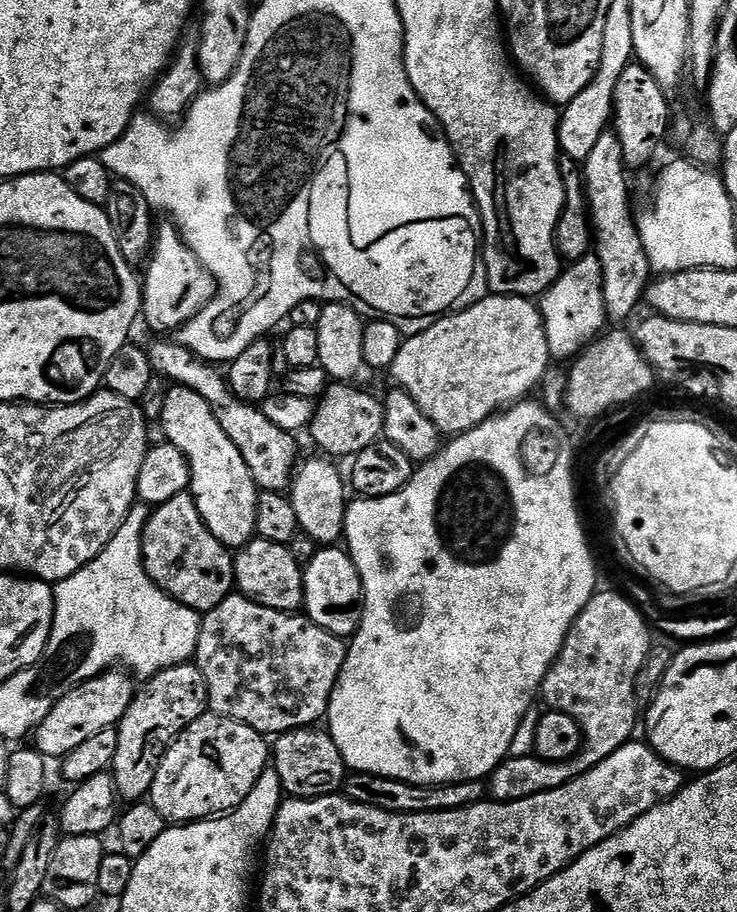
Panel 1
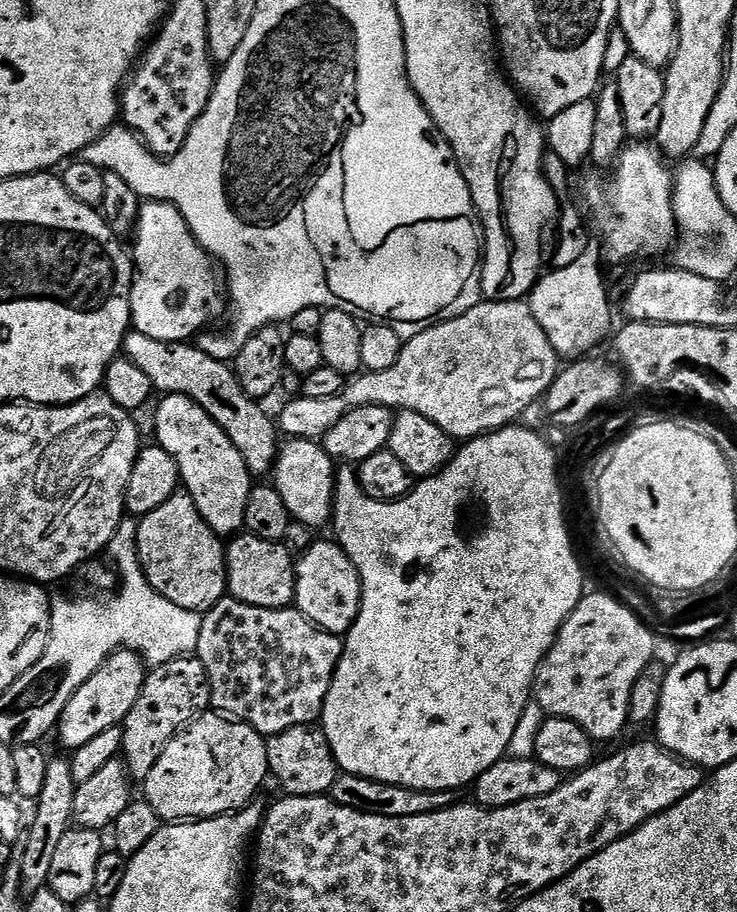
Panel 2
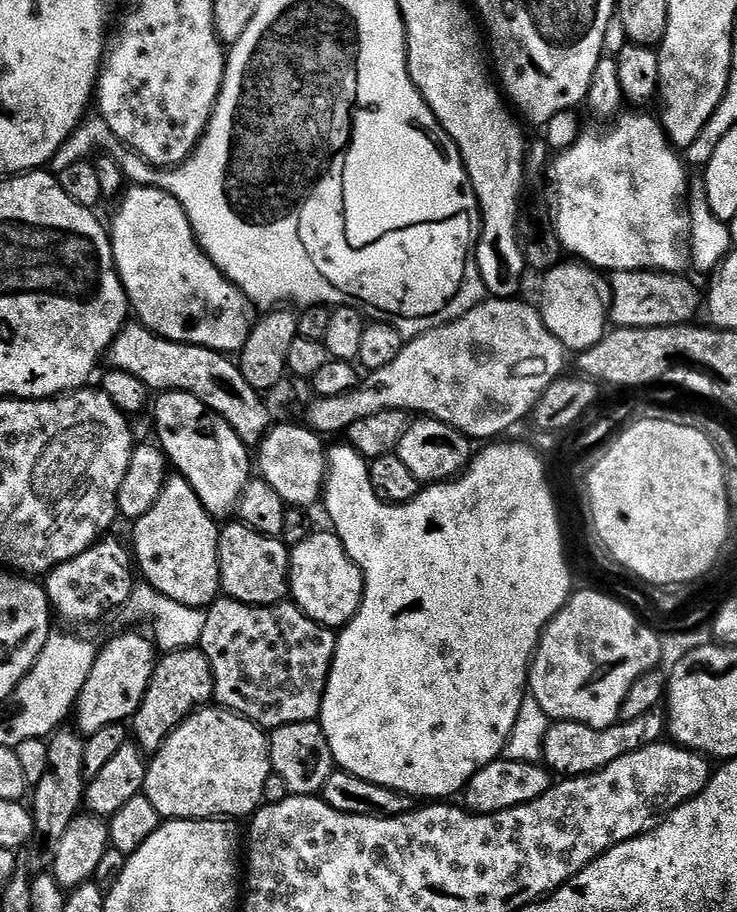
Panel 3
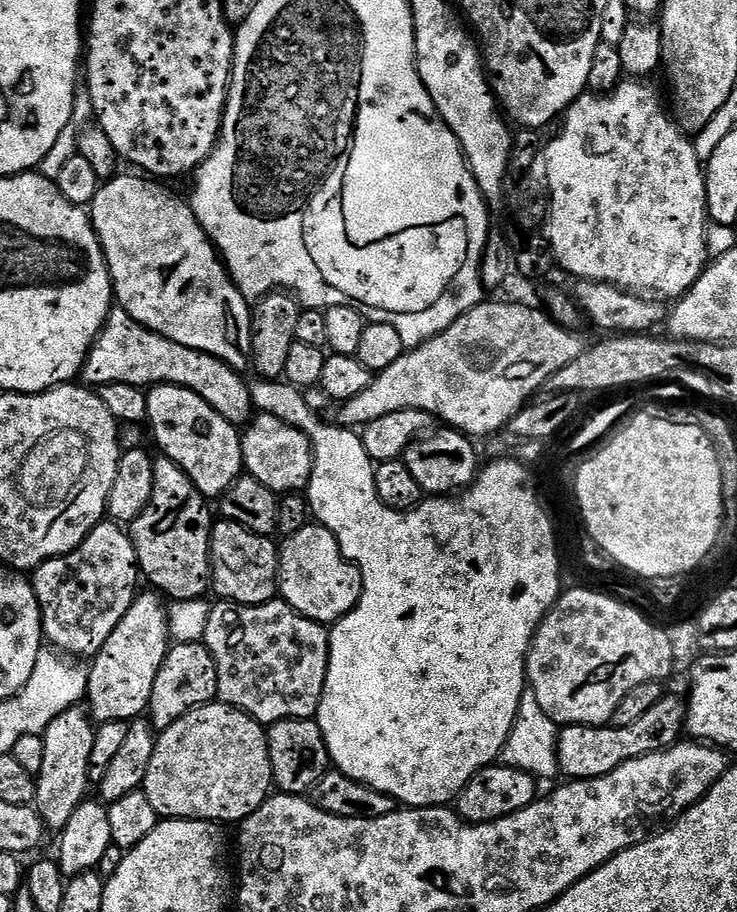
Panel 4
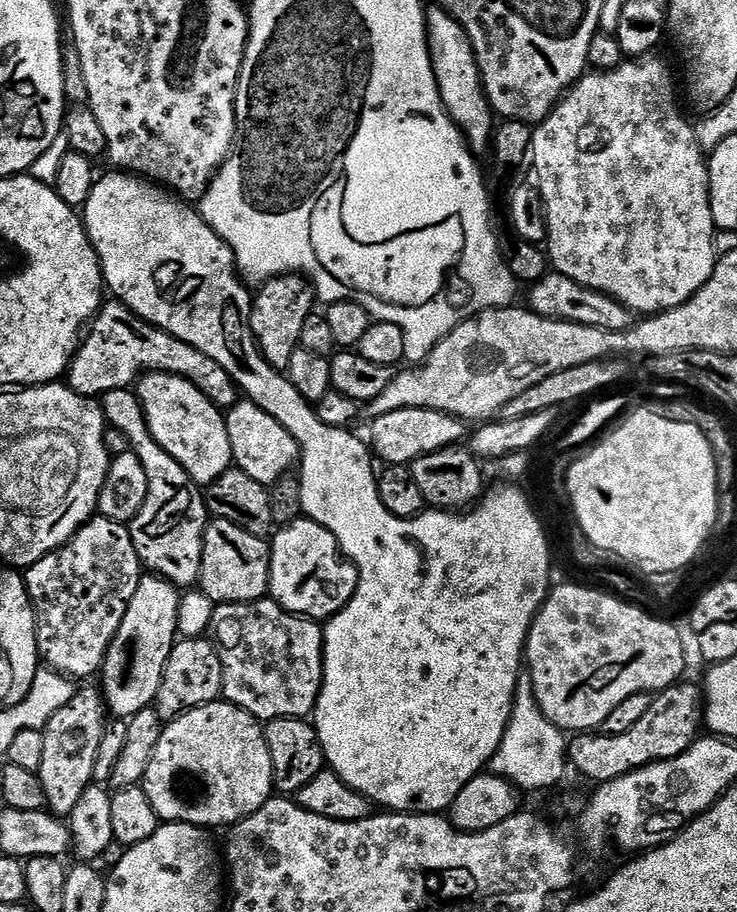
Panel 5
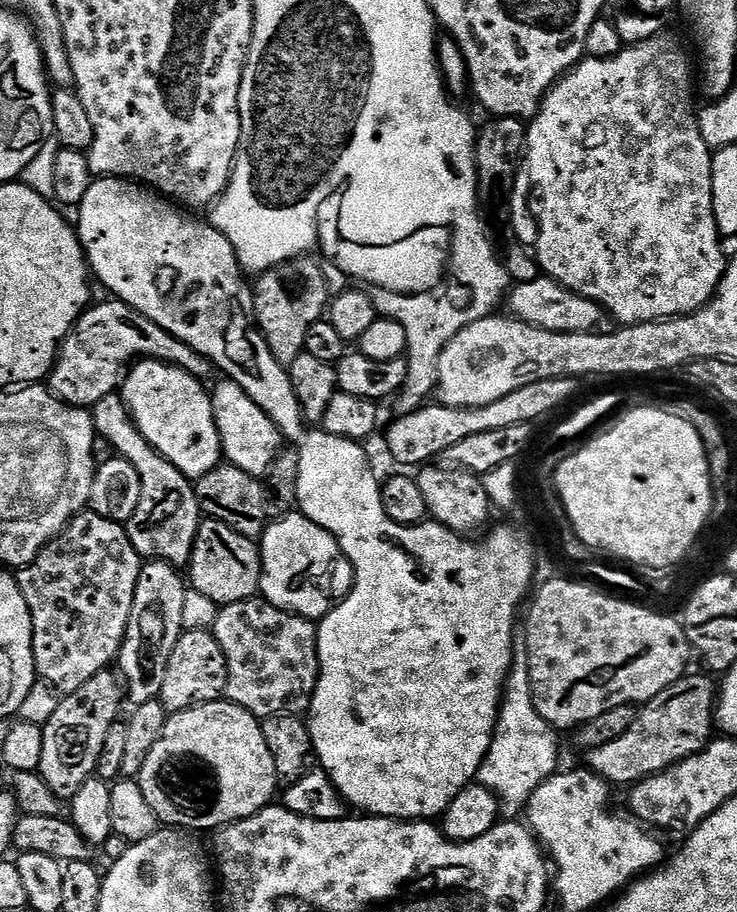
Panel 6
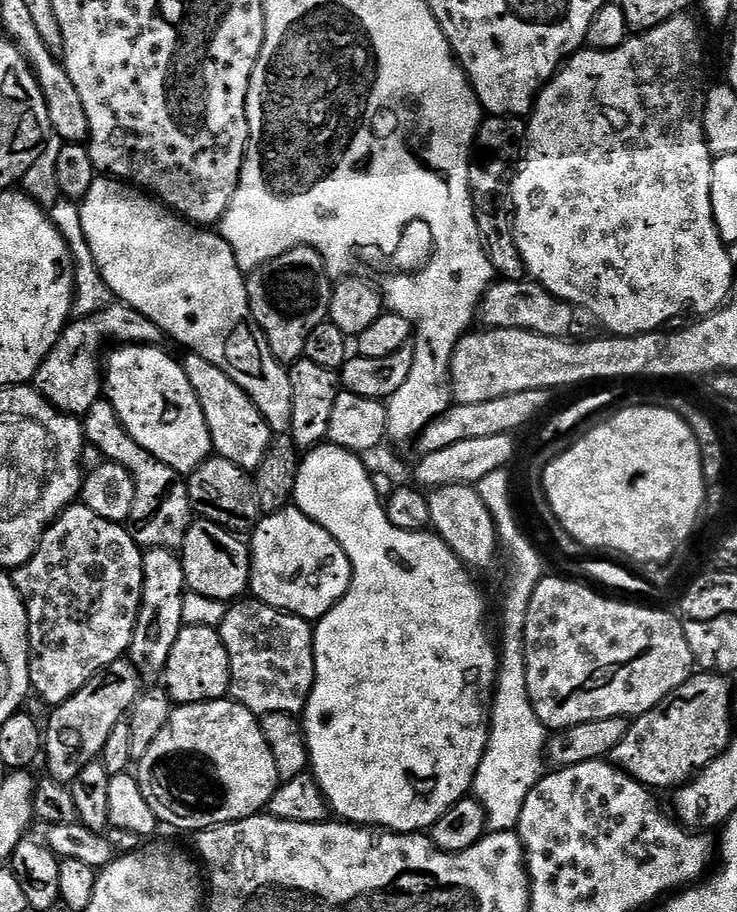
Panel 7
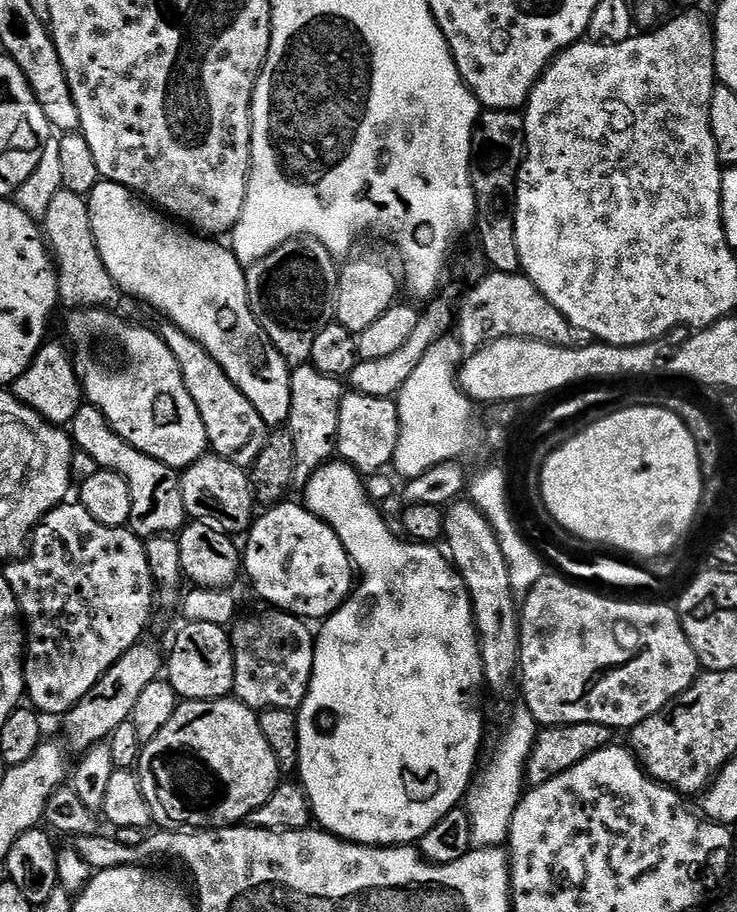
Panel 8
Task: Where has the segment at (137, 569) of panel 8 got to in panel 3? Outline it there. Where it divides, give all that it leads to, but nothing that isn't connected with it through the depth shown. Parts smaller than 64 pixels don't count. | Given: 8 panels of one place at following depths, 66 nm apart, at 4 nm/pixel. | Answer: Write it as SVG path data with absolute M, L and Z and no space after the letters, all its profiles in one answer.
M101 538L82 554L62 562L47 573L43 581L44 593L52 605L53 613L68 624L92 624L115 608L123 609L134 587L134 556L129 545L120 540Z

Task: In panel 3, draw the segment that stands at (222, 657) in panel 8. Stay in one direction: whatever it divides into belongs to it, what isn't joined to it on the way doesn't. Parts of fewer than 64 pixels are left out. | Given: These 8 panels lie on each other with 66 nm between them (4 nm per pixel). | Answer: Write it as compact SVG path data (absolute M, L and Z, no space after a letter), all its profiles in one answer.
M200 647L165 652L156 661L150 686L140 703L140 709L131 717L130 732L140 751L155 754L169 734L193 712L211 705L214 700L214 674L210 662Z

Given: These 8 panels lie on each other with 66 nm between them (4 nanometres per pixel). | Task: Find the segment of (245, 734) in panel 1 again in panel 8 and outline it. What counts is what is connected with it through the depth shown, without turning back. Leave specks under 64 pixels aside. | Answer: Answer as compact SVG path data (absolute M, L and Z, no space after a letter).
M235 698L185 700L181 702L174 710L170 722L166 722L166 726L162 726L162 730L158 730L158 734L154 734L154 738L147 740L141 747L138 775L142 786L142 794L146 798L146 802L150 802L153 821L157 825L175 826L180 830L207 830L209 828L227 828L239 825L241 822L247 821L251 812L258 810L258 806L262 806L262 802L266 802L266 798L270 798L270 794L274 794L277 784L281 783L282 780L280 767L274 758L274 750L270 750L270 745L266 743L266 737L262 735L259 715L247 704Z

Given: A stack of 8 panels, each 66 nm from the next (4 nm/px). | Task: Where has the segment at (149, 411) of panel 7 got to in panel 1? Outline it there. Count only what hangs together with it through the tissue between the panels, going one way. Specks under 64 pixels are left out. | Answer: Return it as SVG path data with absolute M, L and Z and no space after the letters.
M172 386L164 393L164 405L158 421L164 427L163 439L173 444L188 459L192 471L190 495L202 514L202 522L230 550L239 550L256 536L256 497L258 489L250 470L242 466L238 446L226 438L226 430L218 426L214 410L206 406L194 390Z

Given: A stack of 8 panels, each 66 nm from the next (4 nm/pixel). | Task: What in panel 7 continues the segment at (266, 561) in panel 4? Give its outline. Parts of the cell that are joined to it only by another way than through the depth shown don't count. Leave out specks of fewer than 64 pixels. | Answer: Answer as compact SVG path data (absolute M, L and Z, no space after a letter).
M199 518L193 519L184 539L184 545L178 550L187 591L197 592L206 598L214 598L225 602L235 602L241 599L249 591L252 582L252 553L249 545L245 541L243 544L240 540L243 539L237 533L228 532L214 522Z

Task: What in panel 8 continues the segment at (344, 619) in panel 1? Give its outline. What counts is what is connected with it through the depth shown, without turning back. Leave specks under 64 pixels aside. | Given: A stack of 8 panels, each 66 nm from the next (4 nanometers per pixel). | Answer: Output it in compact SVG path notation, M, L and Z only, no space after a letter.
M288 503L269 507L253 519L246 533L248 545L242 548L242 572L268 603L265 605L308 622L320 622L348 599L354 587L354 565L326 521L309 512L303 503Z

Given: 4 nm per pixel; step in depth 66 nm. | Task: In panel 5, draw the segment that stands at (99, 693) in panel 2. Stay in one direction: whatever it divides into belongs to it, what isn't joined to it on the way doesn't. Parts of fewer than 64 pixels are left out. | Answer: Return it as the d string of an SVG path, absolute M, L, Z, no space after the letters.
M155 574L141 575L138 590L126 606L126 618L104 655L102 695L113 717L131 718L155 701L166 670L166 662L178 639L181 593L176 585Z

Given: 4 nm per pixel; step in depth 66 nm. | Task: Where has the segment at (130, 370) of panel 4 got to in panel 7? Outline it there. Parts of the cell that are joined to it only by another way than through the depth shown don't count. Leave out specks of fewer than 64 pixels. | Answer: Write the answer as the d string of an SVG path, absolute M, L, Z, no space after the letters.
M113 302L108 308L84 319L73 319L58 338L54 350L38 366L34 387L60 412L70 416L83 417L84 413L94 406L96 400L102 396L102 352L100 343L103 340L116 340L121 345L161 343L160 327L150 318L146 318L138 310L128 307L127 304Z

